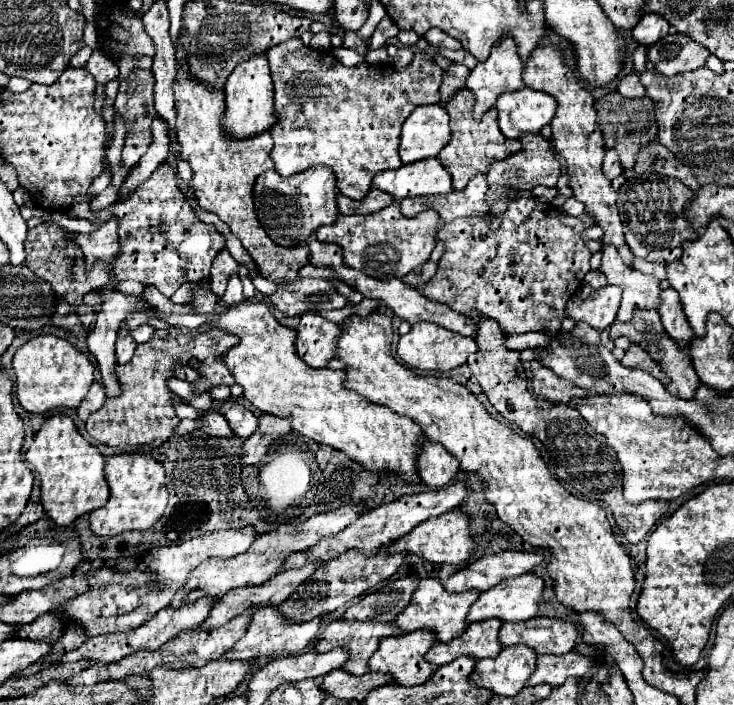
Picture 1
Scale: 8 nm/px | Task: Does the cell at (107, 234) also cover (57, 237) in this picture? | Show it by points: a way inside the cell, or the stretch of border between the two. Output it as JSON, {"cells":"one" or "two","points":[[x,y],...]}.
{"cells":"two","points":[[77,234],[76,241],[84,252],[88,271],[91,271],[98,263],[105,263],[106,267],[111,268]]}

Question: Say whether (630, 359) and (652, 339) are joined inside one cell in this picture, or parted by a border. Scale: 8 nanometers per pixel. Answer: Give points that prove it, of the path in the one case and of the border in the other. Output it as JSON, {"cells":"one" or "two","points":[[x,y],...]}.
{"cells":"two","points":[[632,343],[642,346],[651,353],[655,360],[658,360],[663,372],[670,378],[670,384],[666,387]]}

